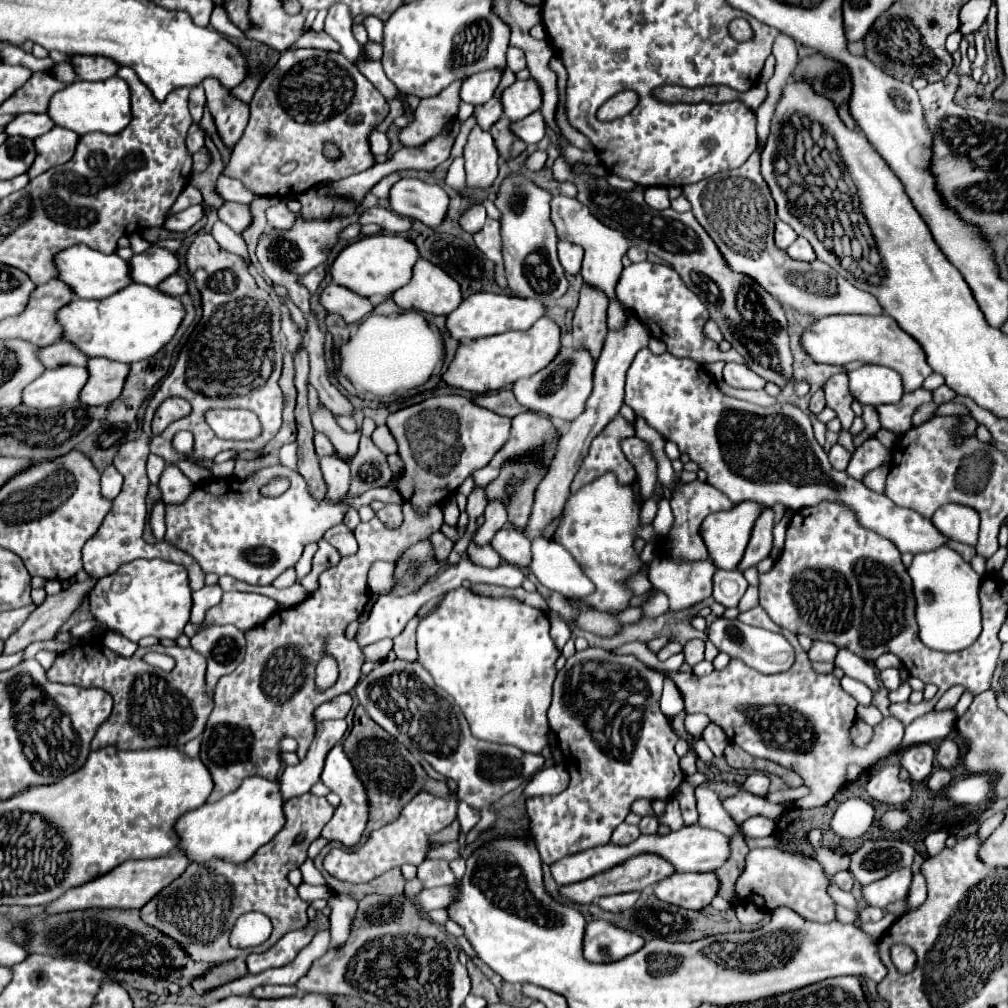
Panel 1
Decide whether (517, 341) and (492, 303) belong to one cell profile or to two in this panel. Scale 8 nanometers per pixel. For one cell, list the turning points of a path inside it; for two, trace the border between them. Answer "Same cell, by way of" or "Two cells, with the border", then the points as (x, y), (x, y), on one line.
Two cells, with the border (460, 345), (469, 343), (471, 340), (496, 336), (511, 330), (528, 330), (532, 328), (532, 325), (537, 320), (546, 315)

